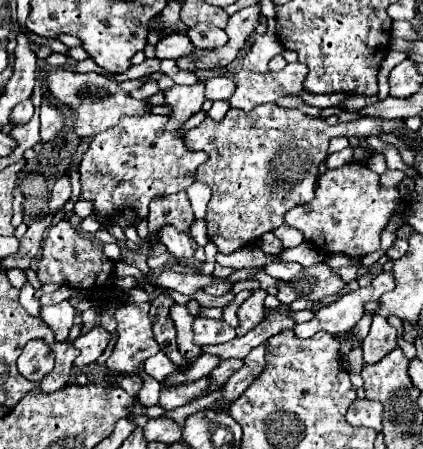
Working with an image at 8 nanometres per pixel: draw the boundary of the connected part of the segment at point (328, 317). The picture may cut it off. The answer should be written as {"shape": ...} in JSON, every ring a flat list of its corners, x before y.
{"shape":[[380,272,370,286,342,294,336,302,316,310,312,320,296,324,294,326,296,336,306,338,306,336,314,336,320,330,326,330,330,334,348,332,362,318,364,306,368,302,376,302,384,292,388,292,392,288,394,288,392,272]]}

